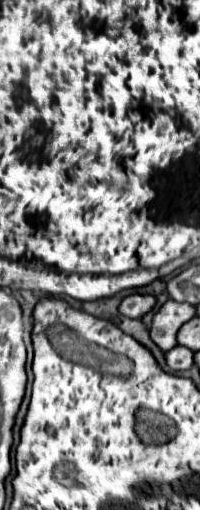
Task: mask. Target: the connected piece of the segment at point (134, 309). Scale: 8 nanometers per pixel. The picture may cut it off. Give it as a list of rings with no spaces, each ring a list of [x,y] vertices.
[[[132,293],[132,295],[124,297],[124,301],[120,303],[120,313],[126,315],[126,317],[130,317],[130,319],[140,319],[140,317],[144,317],[154,305],[156,305],[156,297],[154,297],[154,295]]]

